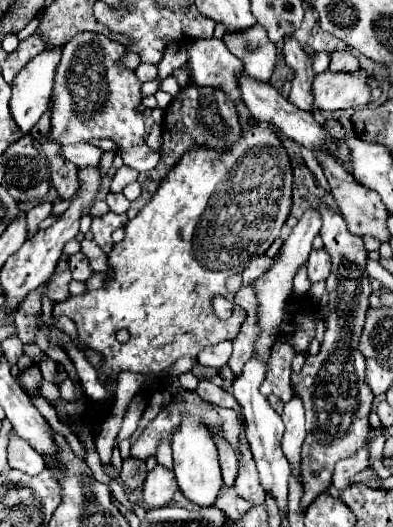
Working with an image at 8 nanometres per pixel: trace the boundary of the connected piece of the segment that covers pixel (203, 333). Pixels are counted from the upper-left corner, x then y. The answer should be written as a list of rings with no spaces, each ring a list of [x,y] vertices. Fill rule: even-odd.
[[[259,123],[259,125],[251,127],[249,131],[245,131],[245,133],[241,135],[241,141],[237,141],[237,145],[235,145],[229,153],[221,153],[221,155],[219,155],[219,153],[213,153],[211,149],[193,149],[193,151],[185,153],[185,157],[181,157],[181,161],[179,161],[179,163],[169,171],[169,175],[161,181],[161,185],[159,185],[157,193],[153,195],[153,199],[137,213],[135,219],[127,221],[127,225],[125,225],[125,239],[119,241],[119,243],[115,243],[113,249],[111,249],[111,253],[107,253],[107,265],[109,265],[109,269],[111,269],[111,275],[107,275],[107,273],[93,273],[93,277],[91,277],[89,281],[85,281],[85,285],[87,285],[87,291],[85,291],[85,293],[75,295],[75,297],[69,297],[69,299],[65,299],[65,301],[61,301],[61,303],[55,303],[55,307],[53,307],[53,317],[63,317],[63,315],[67,315],[69,319],[75,321],[75,325],[77,325],[77,339],[71,339],[69,335],[65,335],[63,331],[59,331],[57,327],[51,325],[51,327],[49,327],[49,331],[51,331],[49,343],[51,343],[51,345],[59,345],[59,347],[71,343],[71,345],[75,345],[79,351],[95,351],[95,353],[99,353],[99,355],[101,355],[101,365],[99,365],[97,371],[107,377],[105,389],[107,389],[107,393],[109,393],[109,399],[107,399],[107,401],[97,401],[95,407],[93,407],[93,403],[85,397],[83,385],[81,385],[79,381],[75,381],[75,393],[77,393],[77,397],[75,397],[73,401],[63,401],[63,399],[47,401],[47,403],[57,411],[59,419],[61,419],[65,425],[69,425],[77,435],[79,435],[79,433],[85,429],[85,425],[91,423],[91,421],[93,421],[95,425],[99,425],[99,419],[101,419],[101,417],[99,417],[99,411],[107,411],[107,409],[111,409],[111,405],[115,403],[117,375],[119,375],[121,371],[133,371],[133,373],[147,375],[147,379],[145,379],[143,385],[141,385],[141,395],[147,397],[147,395],[149,395],[151,391],[155,391],[157,387],[159,387],[159,389],[165,389],[165,385],[167,385],[167,373],[169,373],[169,369],[173,367],[173,363],[175,363],[179,357],[183,357],[183,355],[197,357],[205,347],[213,347],[213,345],[217,345],[217,343],[221,343],[221,341],[233,341],[233,337],[237,337],[239,327],[241,327],[241,323],[245,321],[245,311],[243,311],[239,305],[233,305],[233,315],[231,315],[229,319],[221,321],[221,319],[217,319],[215,313],[213,313],[211,297],[213,297],[213,295],[223,295],[223,297],[231,299],[231,295],[229,295],[229,291],[227,291],[227,287],[225,287],[227,275],[229,275],[229,273],[231,273],[231,275],[243,273],[245,265],[249,265],[257,255],[263,255],[263,253],[271,247],[271,243],[279,237],[281,225],[285,223],[285,219],[287,219],[287,215],[289,215],[289,209],[291,209],[291,189],[293,189],[291,161],[289,161],[285,149],[283,149],[283,145],[281,145],[277,133],[275,133],[269,125],[261,125],[261,123]],[[119,329],[127,329],[127,331],[129,331],[131,337],[129,337],[127,343],[117,343],[115,333],[117,333]]]

